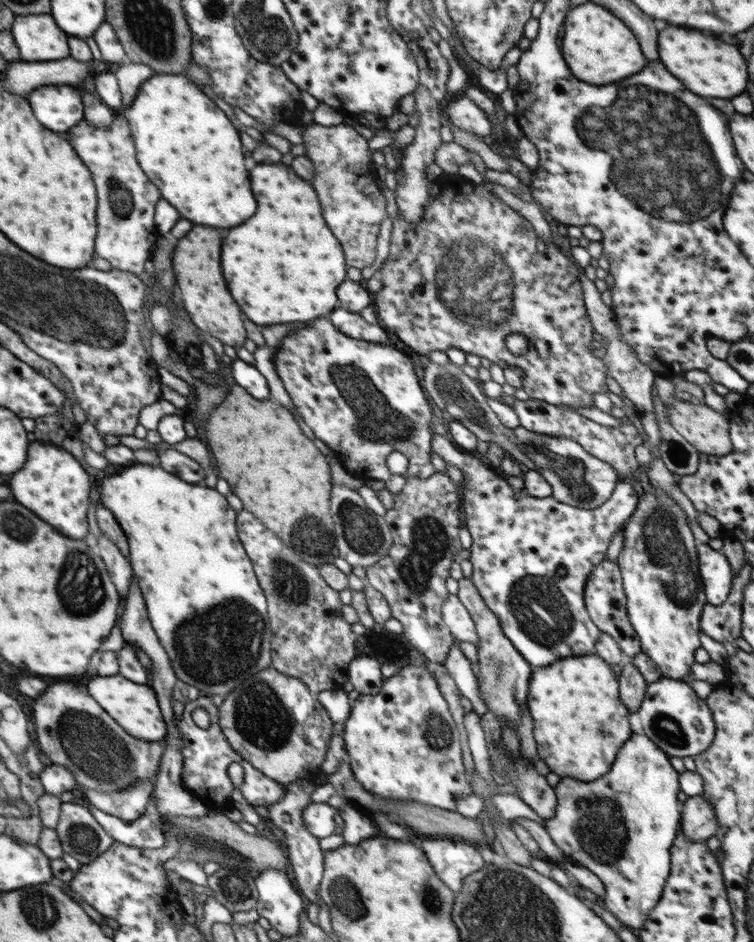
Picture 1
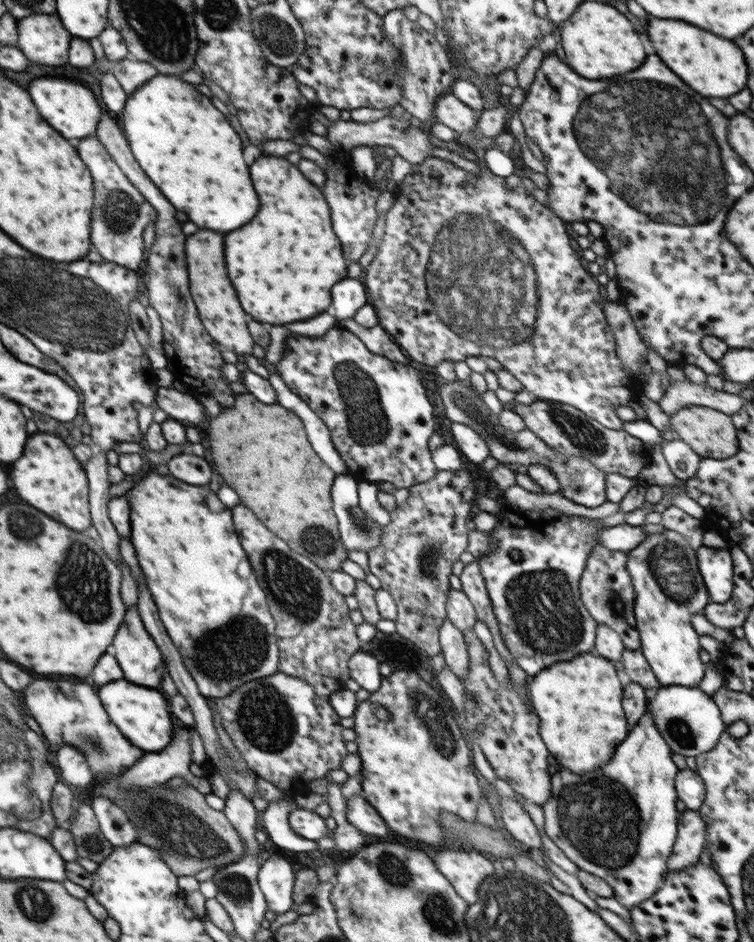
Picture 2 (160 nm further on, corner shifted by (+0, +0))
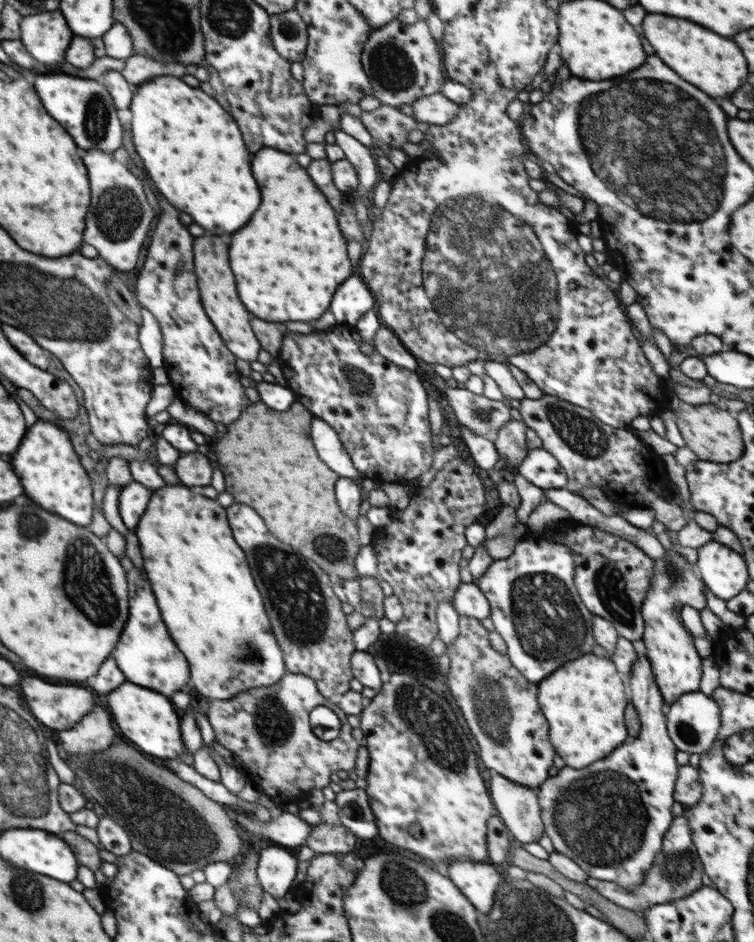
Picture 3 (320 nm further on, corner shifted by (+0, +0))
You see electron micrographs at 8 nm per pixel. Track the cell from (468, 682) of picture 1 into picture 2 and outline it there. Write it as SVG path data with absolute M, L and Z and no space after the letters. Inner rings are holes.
M448 618L439 628L439 643L446 664L464 682L470 662L468 647L463 632Z

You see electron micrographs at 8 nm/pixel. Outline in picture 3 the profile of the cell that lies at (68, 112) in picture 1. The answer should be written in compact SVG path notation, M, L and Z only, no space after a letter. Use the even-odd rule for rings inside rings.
M66 74L38 76L36 84L38 92L42 92L42 100L46 100L46 108L50 108L50 116L54 116L54 120L62 120L62 124L74 132L74 140L78 140L80 148L113 153L122 146L122 126L114 108L115 102L105 86L96 80L74 78Z

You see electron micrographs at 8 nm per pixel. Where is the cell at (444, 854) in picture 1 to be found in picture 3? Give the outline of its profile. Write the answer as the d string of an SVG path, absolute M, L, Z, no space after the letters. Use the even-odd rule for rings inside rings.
M460 860L444 870L476 910L488 914L493 909L495 894L501 882L501 873L496 871L494 864Z

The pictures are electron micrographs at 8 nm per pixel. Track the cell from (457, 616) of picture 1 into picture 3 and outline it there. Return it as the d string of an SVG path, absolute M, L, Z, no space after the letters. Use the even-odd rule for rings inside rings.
M460 583L452 604L459 616L469 616L484 620L491 615L490 604L476 583Z

